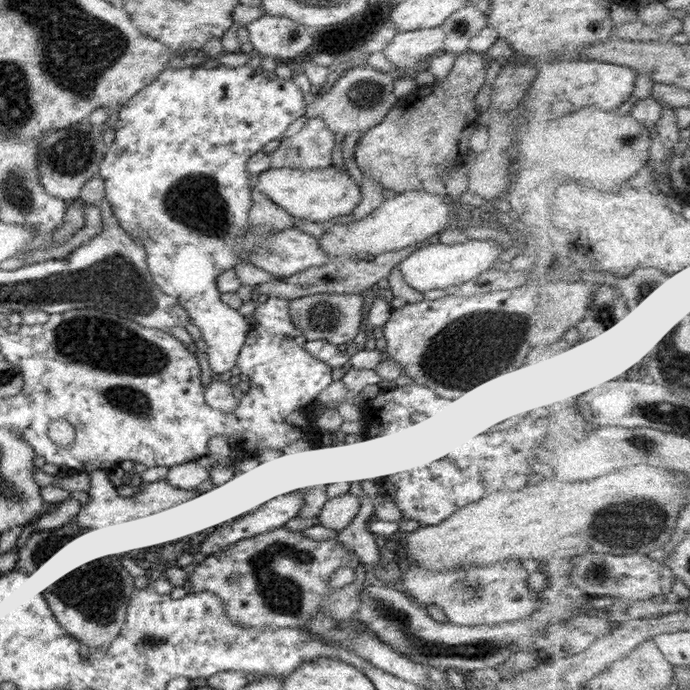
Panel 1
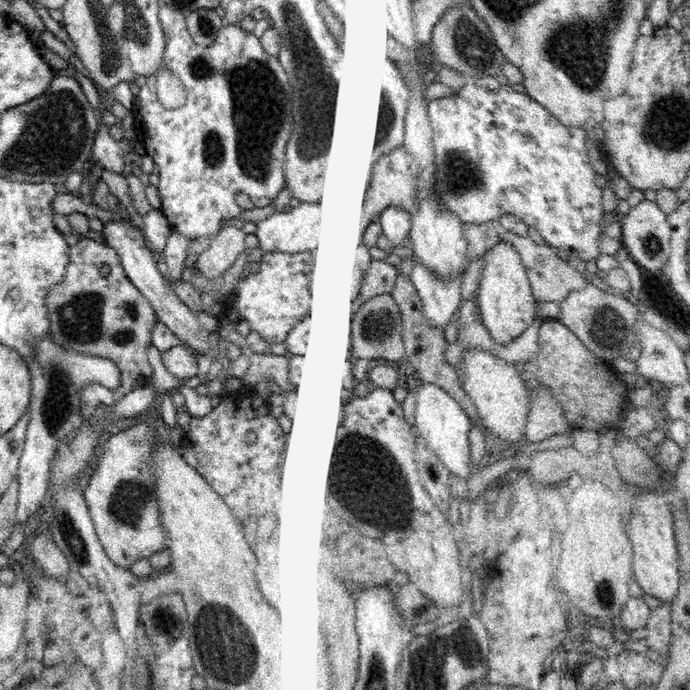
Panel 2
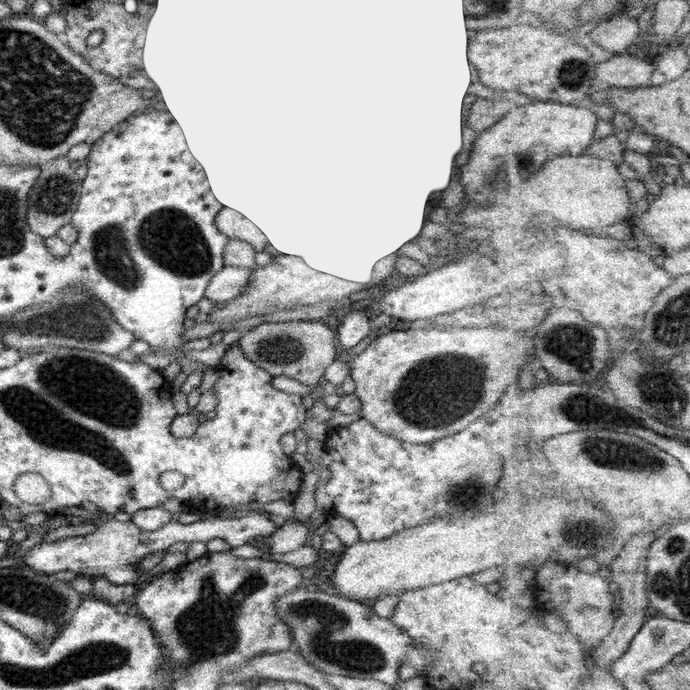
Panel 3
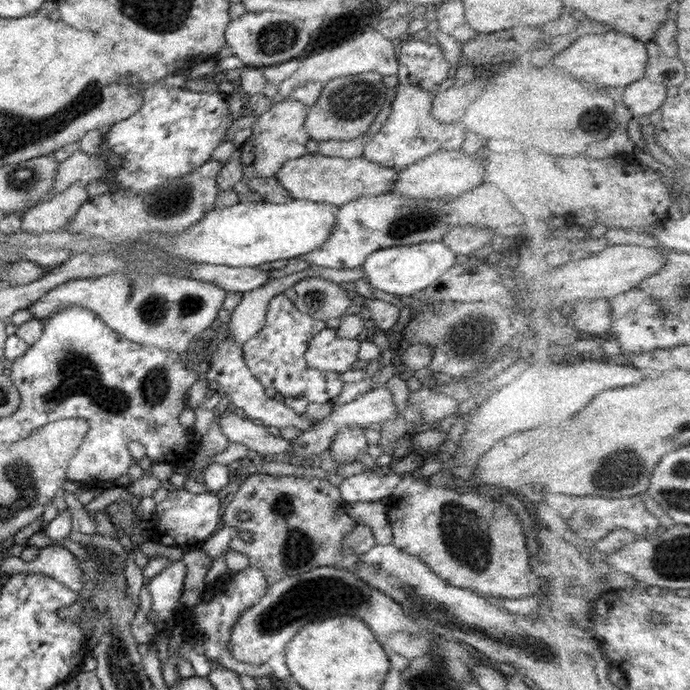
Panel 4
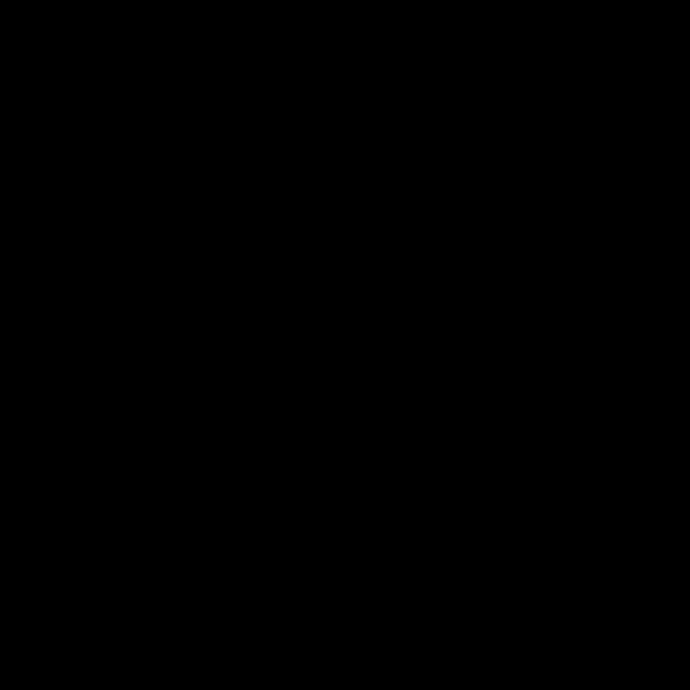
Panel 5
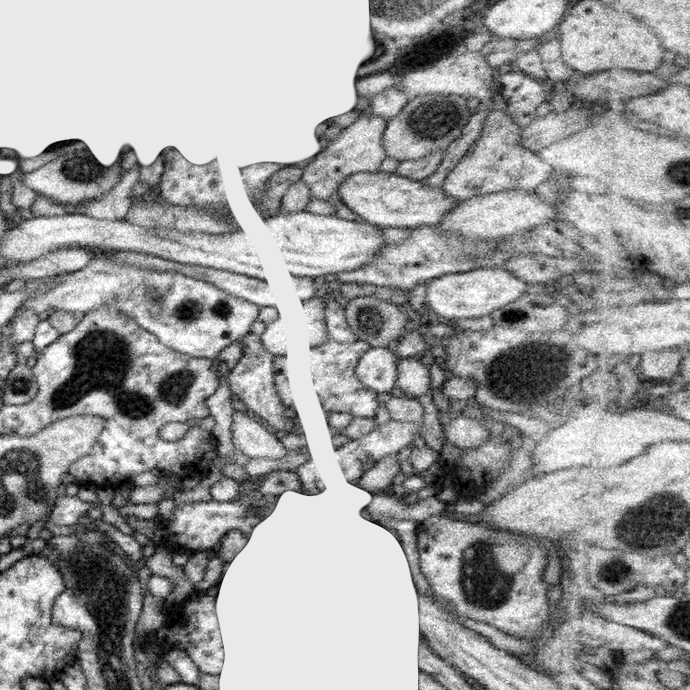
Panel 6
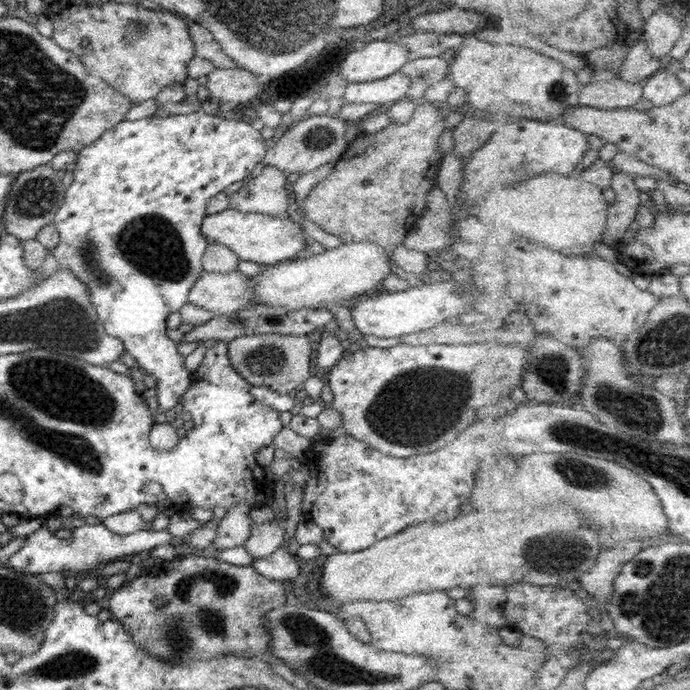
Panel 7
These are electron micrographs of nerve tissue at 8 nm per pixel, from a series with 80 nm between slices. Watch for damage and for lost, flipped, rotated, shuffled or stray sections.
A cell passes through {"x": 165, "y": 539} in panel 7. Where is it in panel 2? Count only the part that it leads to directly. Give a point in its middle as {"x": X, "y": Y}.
{"x": 109, "y": 155}

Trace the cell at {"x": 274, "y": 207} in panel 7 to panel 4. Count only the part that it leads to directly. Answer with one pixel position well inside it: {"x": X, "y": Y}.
{"x": 279, "y": 136}

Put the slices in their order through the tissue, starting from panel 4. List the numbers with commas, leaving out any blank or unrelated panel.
4, 6, 2, 1, 7, 3

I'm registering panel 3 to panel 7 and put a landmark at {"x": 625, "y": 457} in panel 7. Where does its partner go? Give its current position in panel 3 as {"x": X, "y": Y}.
{"x": 649, "y": 434}

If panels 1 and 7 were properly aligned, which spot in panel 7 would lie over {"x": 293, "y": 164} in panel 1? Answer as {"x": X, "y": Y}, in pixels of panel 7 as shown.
{"x": 244, "y": 208}

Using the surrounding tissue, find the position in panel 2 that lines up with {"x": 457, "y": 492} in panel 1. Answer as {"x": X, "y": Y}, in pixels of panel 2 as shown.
{"x": 216, "y": 470}

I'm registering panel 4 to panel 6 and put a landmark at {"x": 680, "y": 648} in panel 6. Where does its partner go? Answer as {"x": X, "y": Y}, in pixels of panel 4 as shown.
{"x": 666, "y": 588}

